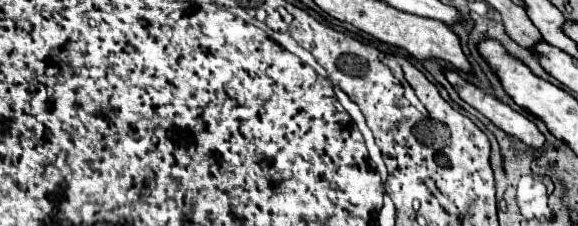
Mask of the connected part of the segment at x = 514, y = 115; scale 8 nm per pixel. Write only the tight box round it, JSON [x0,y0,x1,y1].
[446,71,544,149]

